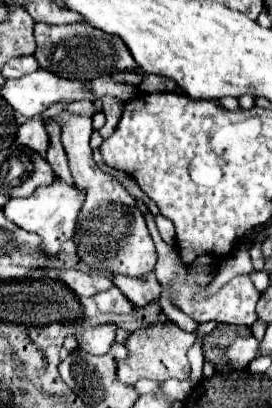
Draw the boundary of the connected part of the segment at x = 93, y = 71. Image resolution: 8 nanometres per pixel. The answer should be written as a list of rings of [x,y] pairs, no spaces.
[[[86,22],[66,24],[66,26],[50,26],[50,24],[36,24],[36,52],[34,58],[42,70],[48,70],[56,76],[70,78],[70,80],[94,80],[104,74],[116,74],[120,70],[134,70],[134,58],[122,46],[122,40],[116,36],[106,36],[98,32],[98,28],[90,28]]]

